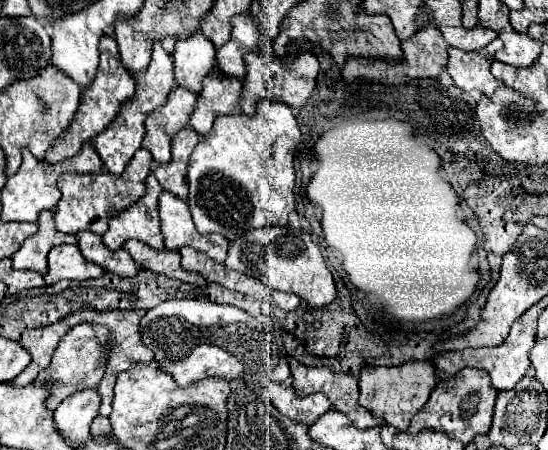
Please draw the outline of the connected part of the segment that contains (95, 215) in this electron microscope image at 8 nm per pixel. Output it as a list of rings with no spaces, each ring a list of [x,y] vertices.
[[[146,149],[136,151],[132,163],[128,163],[126,171],[120,177],[114,177],[110,173],[100,175],[60,175],[58,187],[62,193],[62,199],[54,211],[54,221],[58,231],[78,235],[80,231],[92,231],[96,235],[104,235],[108,231],[108,221],[112,215],[126,211],[132,203],[138,203],[140,197],[144,197],[146,191],[146,177],[152,171],[152,155]]]

